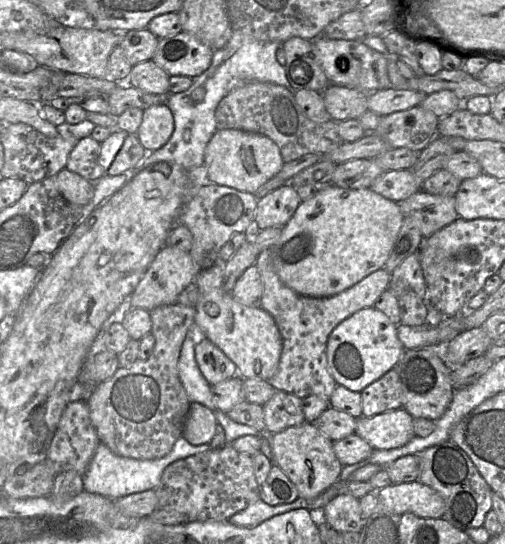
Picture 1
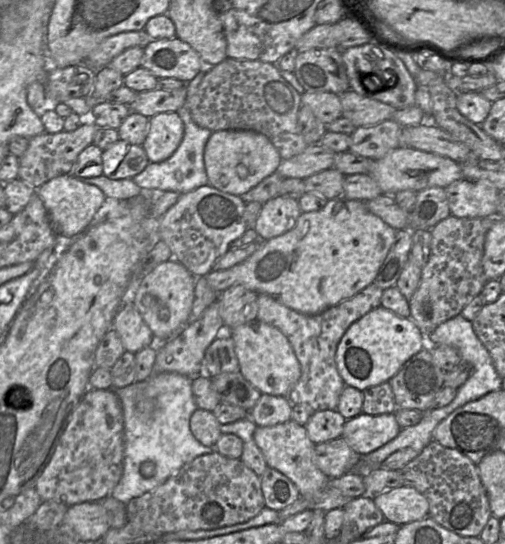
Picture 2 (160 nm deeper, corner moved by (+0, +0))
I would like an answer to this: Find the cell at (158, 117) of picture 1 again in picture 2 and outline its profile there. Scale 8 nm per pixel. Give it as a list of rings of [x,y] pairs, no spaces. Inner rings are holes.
[[[163,112],[149,118],[148,134],[142,147],[150,162],[168,159],[179,147],[184,124],[177,112]]]

